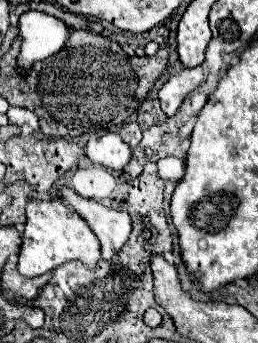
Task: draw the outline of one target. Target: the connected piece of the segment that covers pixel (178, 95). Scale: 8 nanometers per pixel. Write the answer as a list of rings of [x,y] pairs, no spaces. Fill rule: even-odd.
[[[202,66],[184,68],[182,72],[174,74],[158,92],[162,112],[166,116],[174,116],[176,110],[180,108],[180,104],[184,102],[184,98],[188,96],[188,92],[196,90],[204,80],[206,78],[204,78],[204,68]]]

